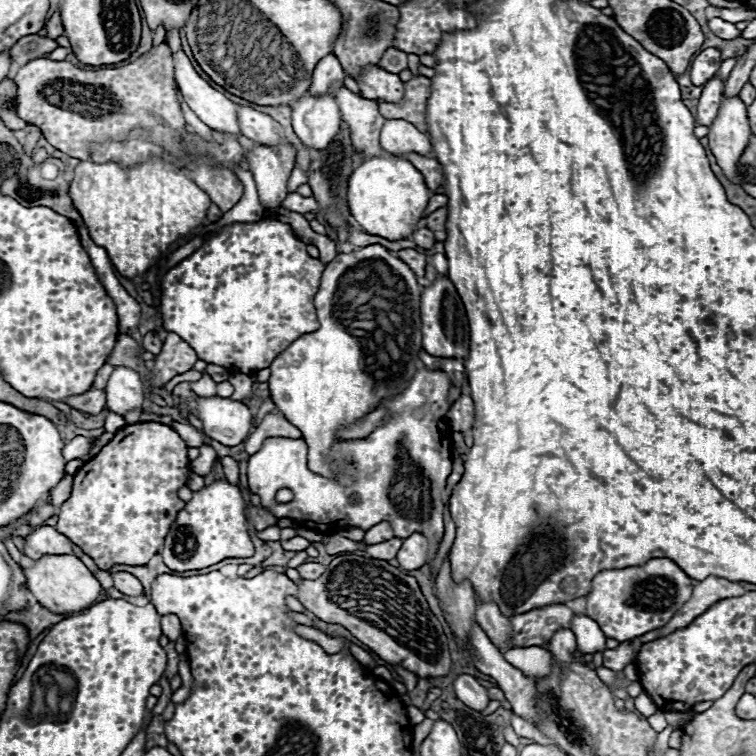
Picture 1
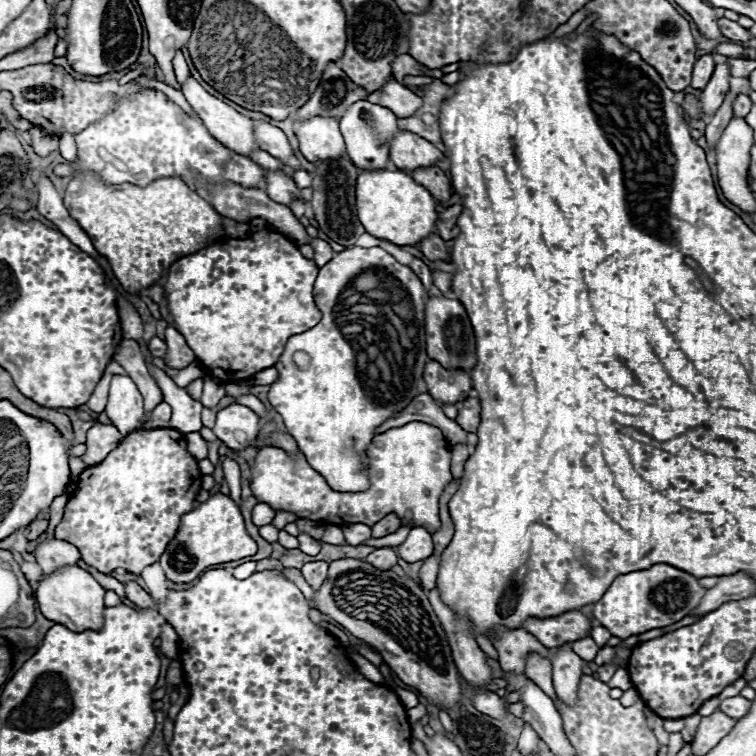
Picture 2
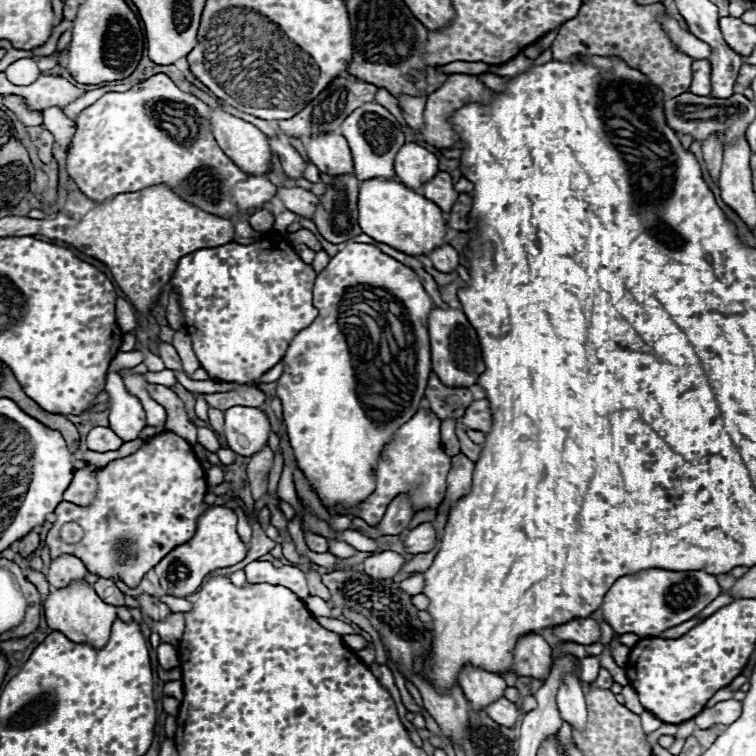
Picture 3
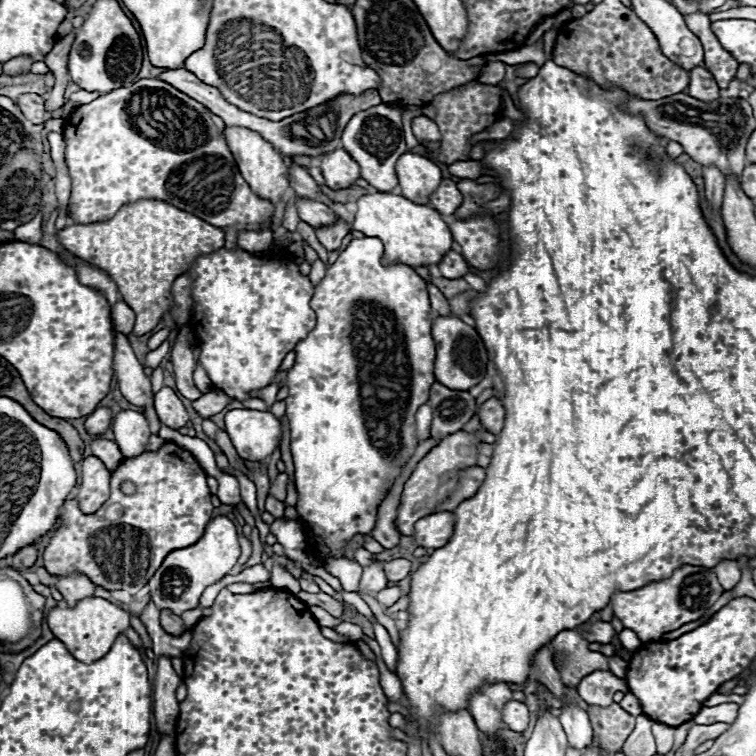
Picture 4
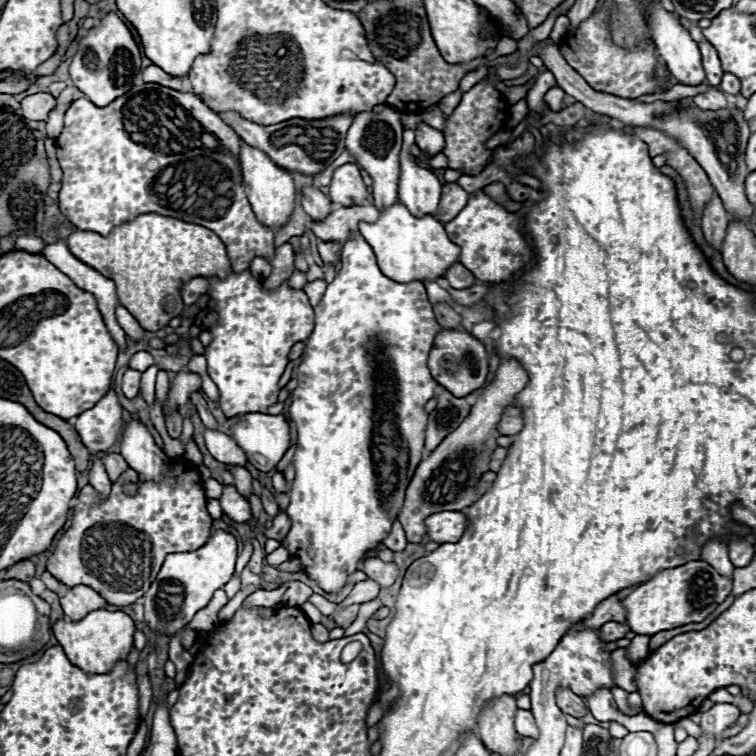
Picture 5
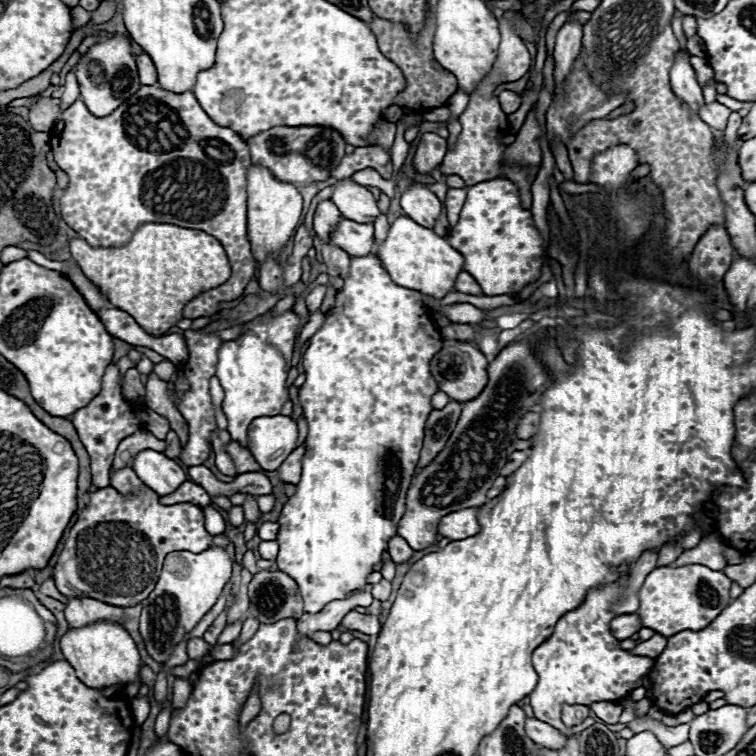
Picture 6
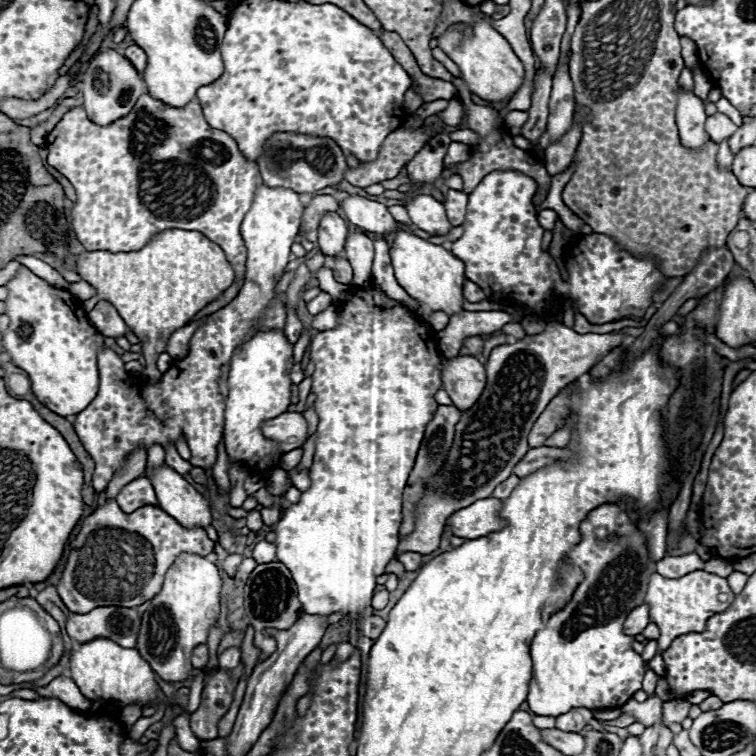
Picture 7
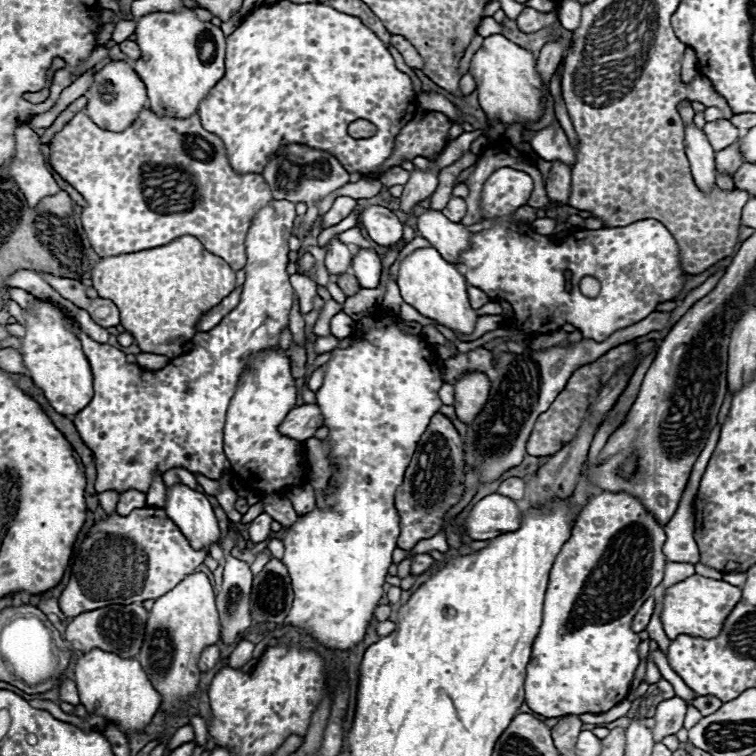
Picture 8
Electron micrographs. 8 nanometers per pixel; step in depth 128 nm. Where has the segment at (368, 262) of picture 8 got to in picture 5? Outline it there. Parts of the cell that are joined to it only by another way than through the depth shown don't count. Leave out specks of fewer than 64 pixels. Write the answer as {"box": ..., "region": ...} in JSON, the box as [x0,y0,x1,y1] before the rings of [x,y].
{"box":[312,204,380,244],"region":[[[366,204],[360,208],[338,208],[330,212],[330,216],[324,218],[322,222],[312,222],[312,232],[322,240],[346,244],[352,238],[352,234],[358,232],[360,220],[376,222],[378,216],[380,212],[372,204]]]}

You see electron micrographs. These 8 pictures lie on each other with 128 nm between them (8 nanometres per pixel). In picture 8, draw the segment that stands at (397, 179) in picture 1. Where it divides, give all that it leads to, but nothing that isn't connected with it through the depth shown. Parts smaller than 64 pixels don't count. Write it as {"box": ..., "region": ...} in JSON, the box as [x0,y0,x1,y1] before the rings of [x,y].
{"box":[398,248,478,334],"region":[[[418,248],[402,260],[398,272],[398,286],[406,304],[416,308],[422,316],[458,332],[472,334],[478,314],[470,308],[466,294],[466,280],[454,264],[448,264],[434,248]]]}

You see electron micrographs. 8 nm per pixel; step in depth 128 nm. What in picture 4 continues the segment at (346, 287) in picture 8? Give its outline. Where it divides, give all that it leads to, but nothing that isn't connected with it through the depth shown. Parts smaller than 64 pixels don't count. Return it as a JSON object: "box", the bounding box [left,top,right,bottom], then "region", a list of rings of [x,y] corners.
{"box":[316,220,350,252],"region":[[[336,220],[336,224],[332,224],[332,228],[318,228],[316,236],[318,236],[320,244],[328,252],[332,252],[342,246],[342,240],[344,240],[344,236],[348,236],[348,232],[350,232],[348,224],[344,224],[342,220]]]}

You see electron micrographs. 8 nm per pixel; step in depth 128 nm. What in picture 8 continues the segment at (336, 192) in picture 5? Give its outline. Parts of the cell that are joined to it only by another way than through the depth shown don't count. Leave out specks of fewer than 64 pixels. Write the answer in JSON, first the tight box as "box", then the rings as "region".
{"box":[360,206,402,248],"region":[[[368,206],[360,212],[360,222],[368,230],[370,238],[386,248],[394,248],[402,242],[402,222],[394,212],[384,206]]]}

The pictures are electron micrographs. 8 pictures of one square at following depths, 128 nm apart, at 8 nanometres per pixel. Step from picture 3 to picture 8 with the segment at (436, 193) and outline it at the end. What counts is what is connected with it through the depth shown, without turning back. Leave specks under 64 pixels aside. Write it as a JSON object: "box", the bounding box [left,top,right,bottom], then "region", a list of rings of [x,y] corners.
{"box":[442,198,466,222],"region":[[[450,198],[448,206],[442,210],[442,214],[448,220],[452,220],[452,222],[460,222],[464,218],[464,214],[466,214],[466,202],[464,202],[464,198]]]}

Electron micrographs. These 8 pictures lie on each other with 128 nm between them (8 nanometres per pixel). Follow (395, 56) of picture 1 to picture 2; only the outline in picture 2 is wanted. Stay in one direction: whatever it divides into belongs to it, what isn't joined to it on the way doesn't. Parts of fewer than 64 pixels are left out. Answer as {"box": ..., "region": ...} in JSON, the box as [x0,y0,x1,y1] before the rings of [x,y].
{"box":[392,56,418,78],"region":[[[398,56],[396,64],[392,64],[392,72],[398,78],[404,78],[406,74],[418,74],[418,62],[412,56]]]}

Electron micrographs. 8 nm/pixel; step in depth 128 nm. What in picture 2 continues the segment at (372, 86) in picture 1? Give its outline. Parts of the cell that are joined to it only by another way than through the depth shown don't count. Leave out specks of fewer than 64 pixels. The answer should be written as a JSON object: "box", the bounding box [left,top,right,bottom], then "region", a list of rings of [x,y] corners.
{"box":[380,82,422,118],"region":[[[388,82],[380,88],[382,92],[382,104],[390,108],[398,118],[410,118],[416,114],[416,110],[422,106],[422,98],[404,88],[398,82]]]}

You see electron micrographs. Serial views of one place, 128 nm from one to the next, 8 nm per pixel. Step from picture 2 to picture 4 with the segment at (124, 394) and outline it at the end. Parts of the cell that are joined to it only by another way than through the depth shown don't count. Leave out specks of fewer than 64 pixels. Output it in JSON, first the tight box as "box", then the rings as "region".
{"box":[112,410,152,458],"region":[[[122,410],[120,414],[116,414],[112,422],[112,430],[124,458],[136,458],[148,452],[146,446],[152,434],[150,434],[148,420],[144,418],[144,414],[136,410]]]}

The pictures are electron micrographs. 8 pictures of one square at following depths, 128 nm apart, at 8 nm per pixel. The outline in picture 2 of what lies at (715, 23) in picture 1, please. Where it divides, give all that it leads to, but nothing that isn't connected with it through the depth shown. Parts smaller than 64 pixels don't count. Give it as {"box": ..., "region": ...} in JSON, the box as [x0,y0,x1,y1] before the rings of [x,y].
{"box":[718,18,754,42],"region":[[[720,18],[718,20],[718,26],[722,30],[722,34],[728,38],[728,40],[734,40],[734,42],[748,42],[752,40],[754,36],[750,34],[750,30],[742,28],[738,22],[732,22],[728,18]]]}

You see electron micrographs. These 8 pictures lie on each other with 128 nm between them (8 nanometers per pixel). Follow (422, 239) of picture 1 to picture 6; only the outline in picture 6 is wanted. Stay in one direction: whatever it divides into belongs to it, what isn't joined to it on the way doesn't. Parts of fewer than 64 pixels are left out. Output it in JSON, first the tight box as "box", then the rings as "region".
{"box":[456,272,482,296],"region":[[[460,272],[460,276],[456,278],[456,290],[462,294],[482,296],[482,288],[476,284],[476,280],[468,272]]]}

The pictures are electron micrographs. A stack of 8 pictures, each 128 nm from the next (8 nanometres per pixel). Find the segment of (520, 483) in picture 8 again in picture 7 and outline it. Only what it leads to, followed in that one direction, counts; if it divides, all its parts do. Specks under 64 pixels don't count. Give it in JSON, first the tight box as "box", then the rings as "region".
{"box":[492,474,520,500],"region":[[[512,474],[508,480],[504,480],[502,484],[498,484],[498,486],[496,486],[496,490],[492,492],[492,496],[496,496],[496,498],[504,500],[504,498],[508,498],[508,496],[512,494],[512,490],[514,490],[518,484],[520,484],[520,478]]]}

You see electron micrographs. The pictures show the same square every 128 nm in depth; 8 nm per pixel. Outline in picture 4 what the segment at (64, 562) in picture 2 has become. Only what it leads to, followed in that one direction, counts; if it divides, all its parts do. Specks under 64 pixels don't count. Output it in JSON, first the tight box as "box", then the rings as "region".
{"box":[58,576,94,606],"region":[[[60,576],[58,578],[58,590],[64,596],[64,604],[66,606],[76,606],[80,600],[84,598],[92,598],[94,596],[94,584],[86,578],[86,576]]]}

